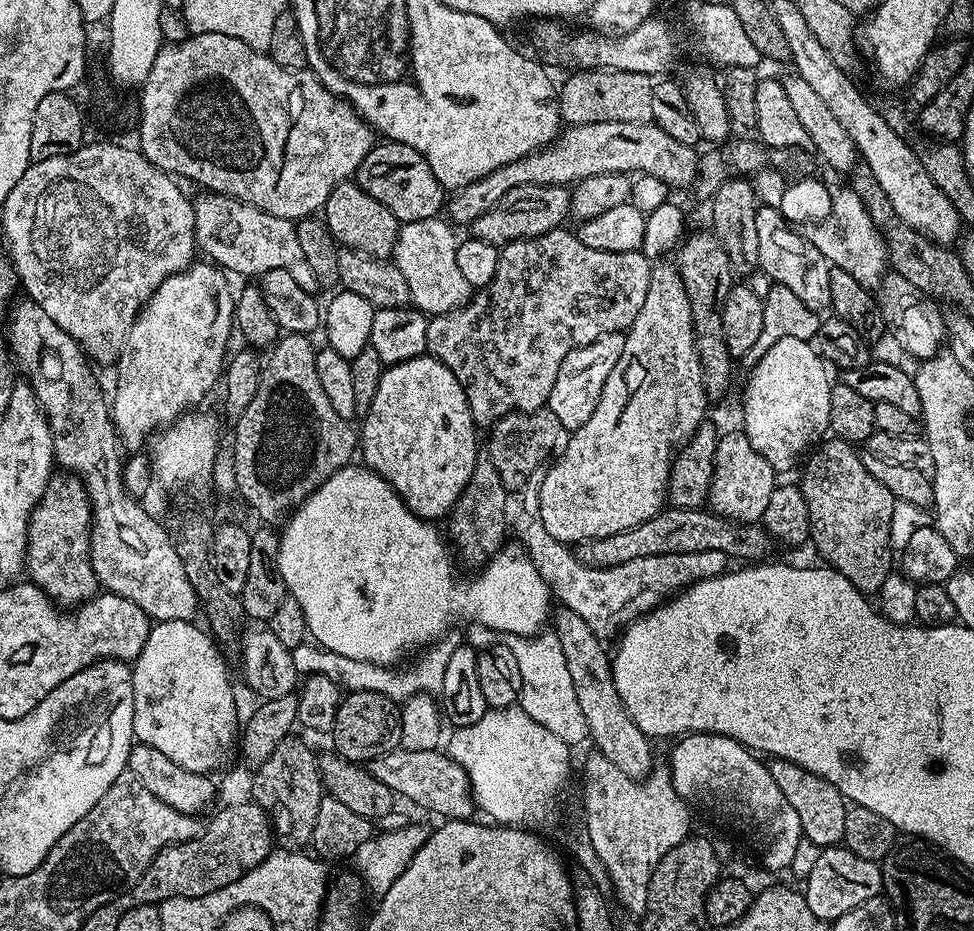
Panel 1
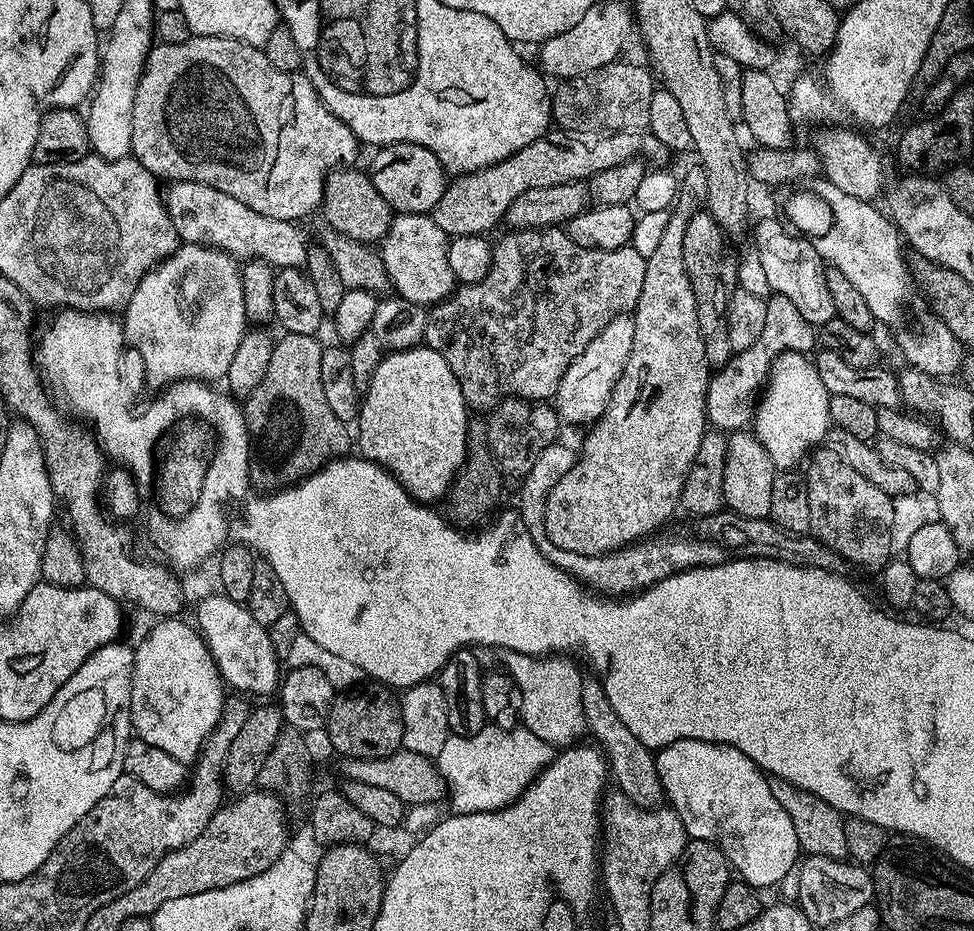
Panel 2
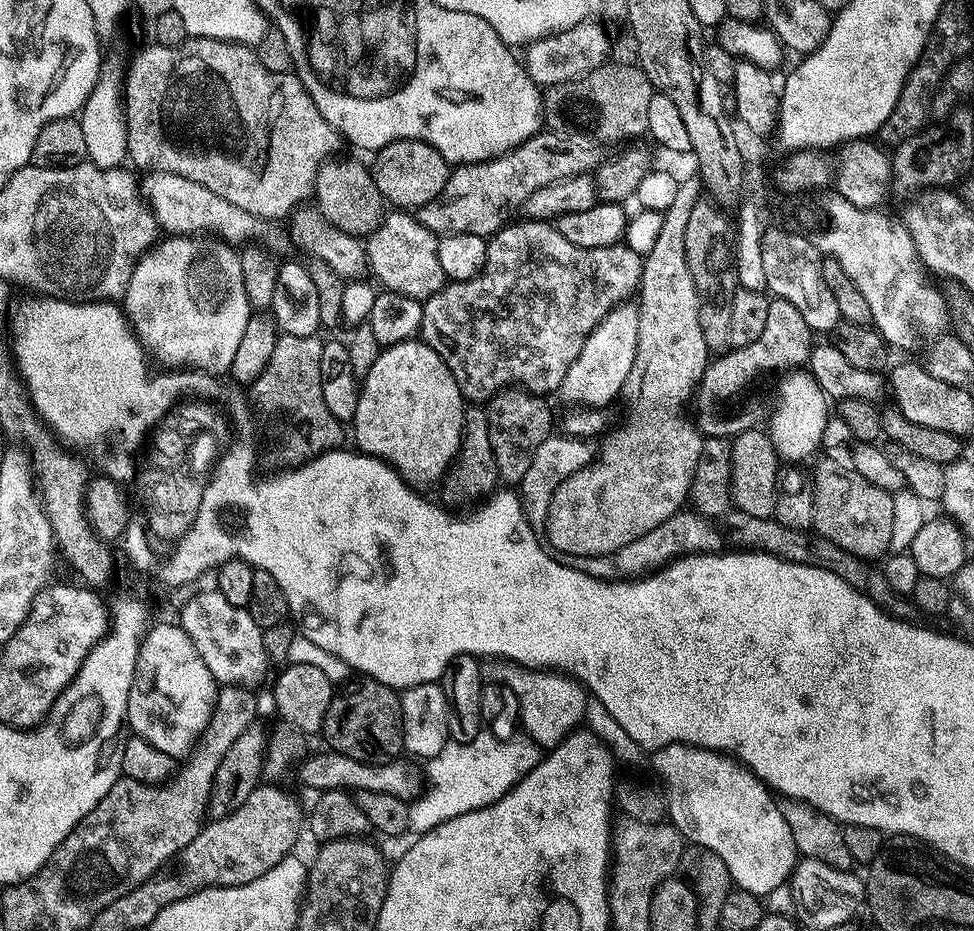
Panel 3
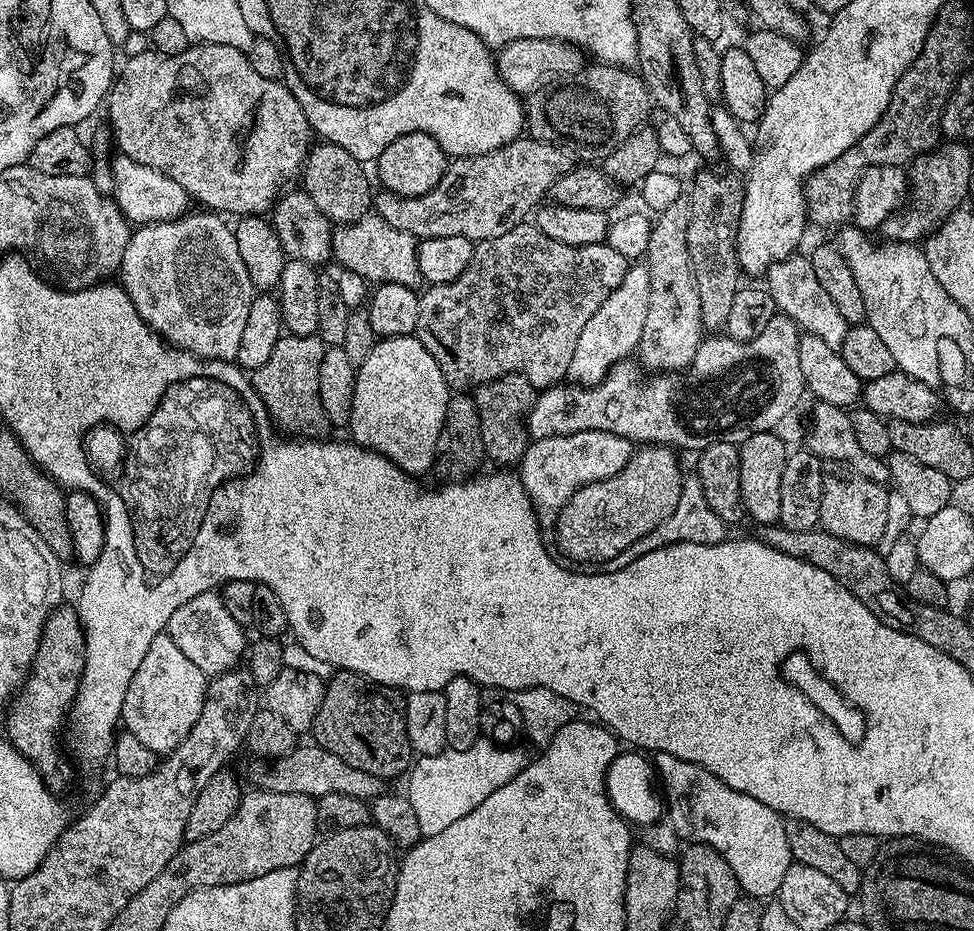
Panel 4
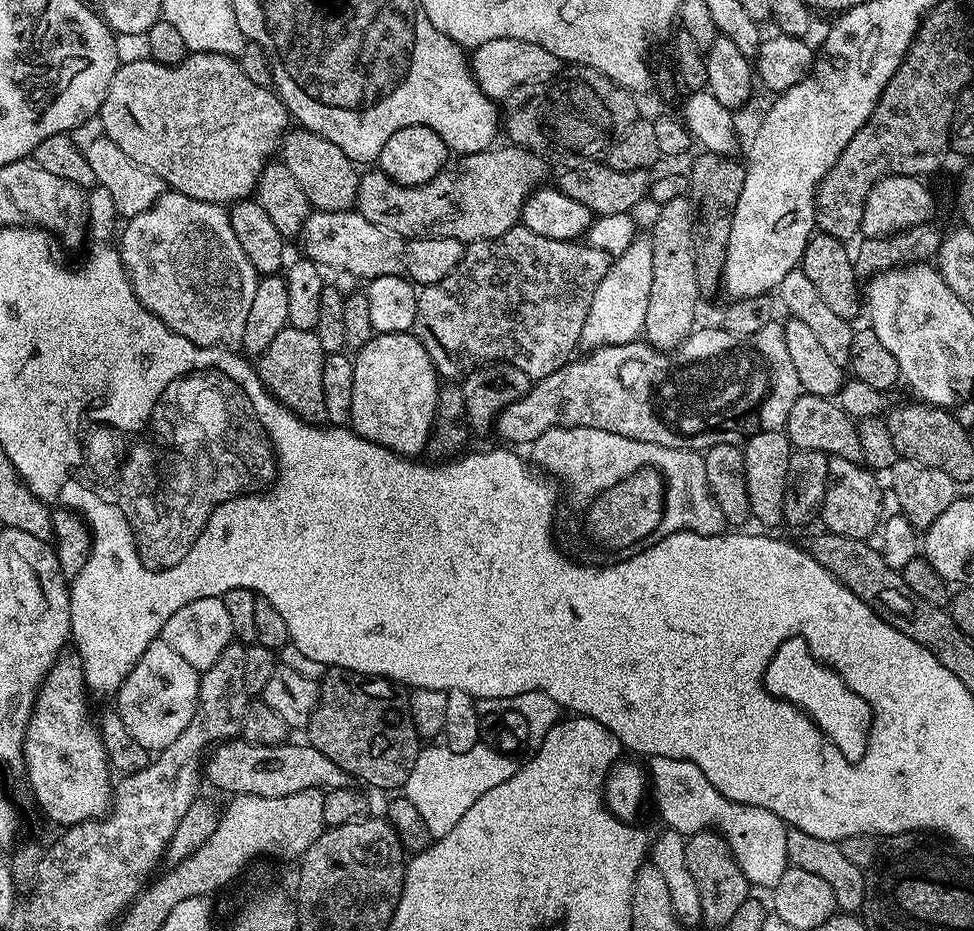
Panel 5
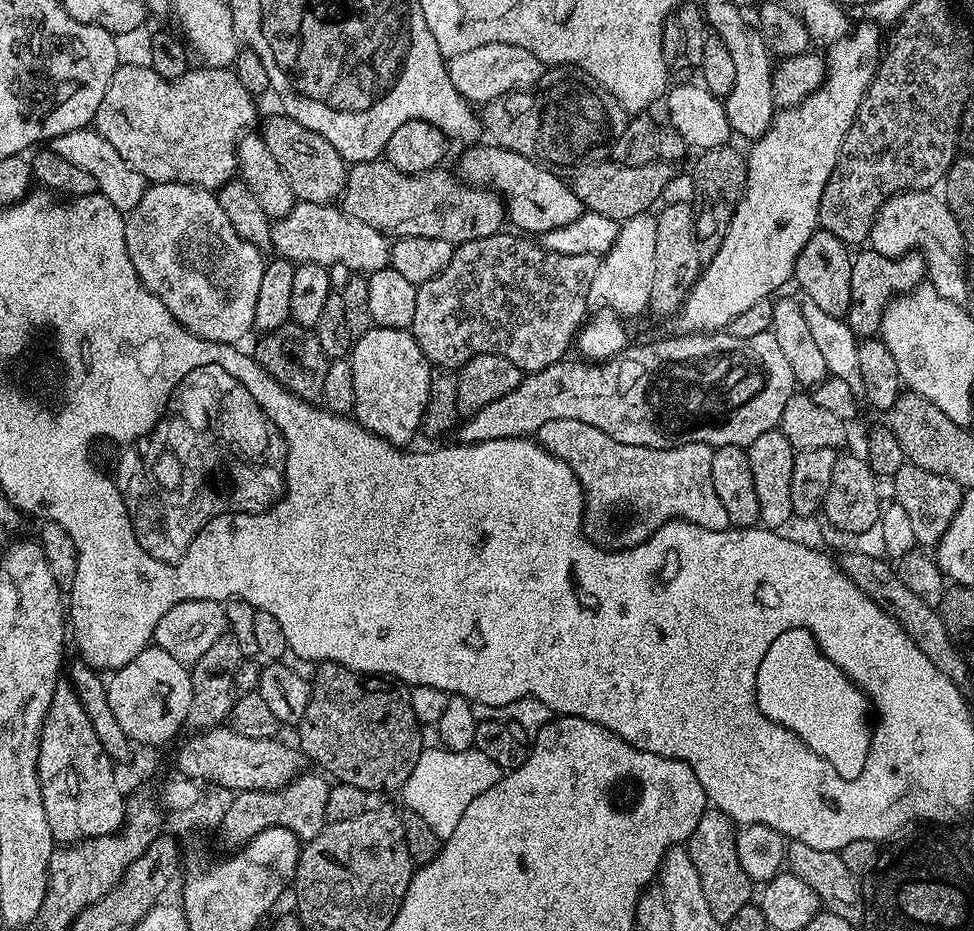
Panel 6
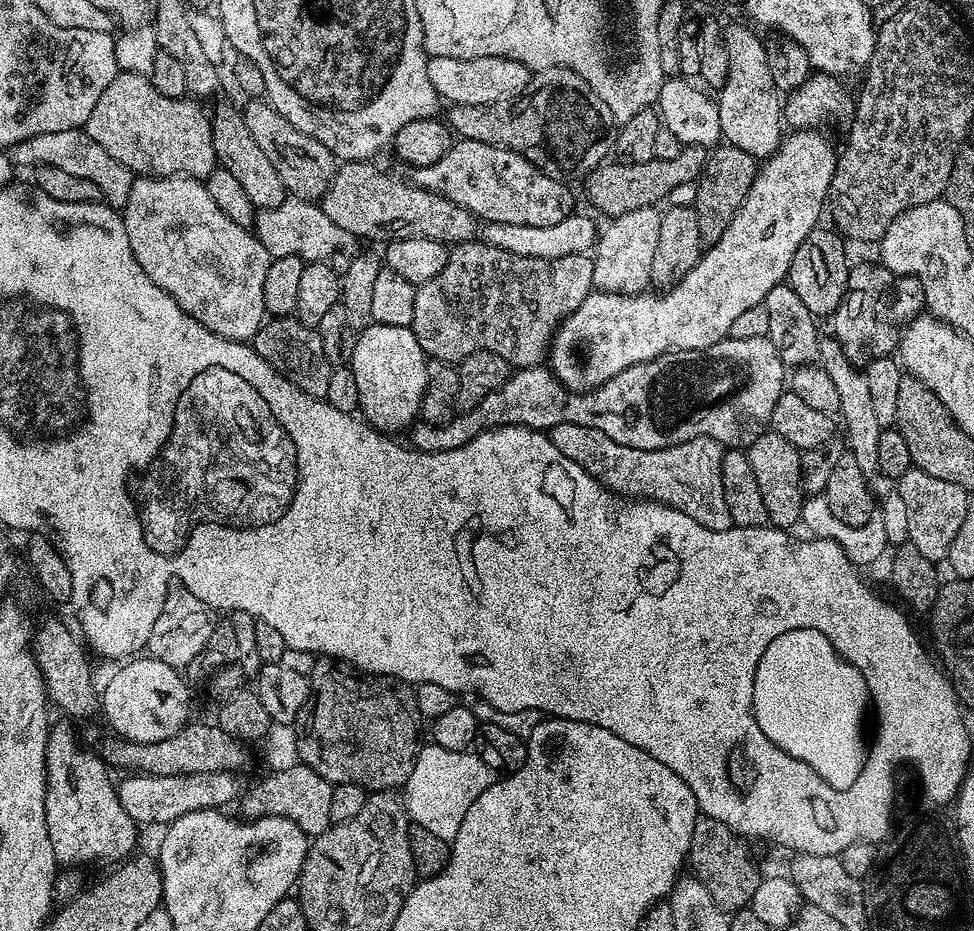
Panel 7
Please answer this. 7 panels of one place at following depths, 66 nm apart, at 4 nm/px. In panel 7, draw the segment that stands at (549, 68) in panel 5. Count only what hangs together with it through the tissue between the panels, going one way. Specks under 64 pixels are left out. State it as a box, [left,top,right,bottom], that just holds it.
[428,56,530,106]

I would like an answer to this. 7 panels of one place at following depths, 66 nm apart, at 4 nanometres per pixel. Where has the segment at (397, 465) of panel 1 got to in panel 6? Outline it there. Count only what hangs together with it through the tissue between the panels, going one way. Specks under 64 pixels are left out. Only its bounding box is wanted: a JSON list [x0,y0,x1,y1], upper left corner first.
[350,327,434,446]

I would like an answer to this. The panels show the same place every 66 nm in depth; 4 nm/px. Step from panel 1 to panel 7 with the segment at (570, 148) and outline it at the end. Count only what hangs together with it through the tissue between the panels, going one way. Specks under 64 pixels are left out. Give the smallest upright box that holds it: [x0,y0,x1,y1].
[322,160,478,246]

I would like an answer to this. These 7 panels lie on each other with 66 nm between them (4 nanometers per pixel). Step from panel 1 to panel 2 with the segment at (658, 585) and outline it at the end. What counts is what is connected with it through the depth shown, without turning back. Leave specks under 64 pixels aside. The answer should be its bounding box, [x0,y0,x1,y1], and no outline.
[518,442,726,598]

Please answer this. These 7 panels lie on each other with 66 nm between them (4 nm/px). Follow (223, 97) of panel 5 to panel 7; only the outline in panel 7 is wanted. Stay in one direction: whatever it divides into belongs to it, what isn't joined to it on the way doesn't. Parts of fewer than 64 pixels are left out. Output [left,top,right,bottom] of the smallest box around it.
[83,71,218,181]

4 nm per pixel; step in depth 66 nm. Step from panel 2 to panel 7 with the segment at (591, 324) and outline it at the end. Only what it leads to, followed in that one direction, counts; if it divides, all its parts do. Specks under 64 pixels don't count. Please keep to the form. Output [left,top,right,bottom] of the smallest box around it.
[411,238,594,368]

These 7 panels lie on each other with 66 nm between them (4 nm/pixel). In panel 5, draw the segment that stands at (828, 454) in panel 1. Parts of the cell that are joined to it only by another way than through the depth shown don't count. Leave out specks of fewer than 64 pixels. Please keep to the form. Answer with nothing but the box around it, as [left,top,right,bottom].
[822,457,884,540]

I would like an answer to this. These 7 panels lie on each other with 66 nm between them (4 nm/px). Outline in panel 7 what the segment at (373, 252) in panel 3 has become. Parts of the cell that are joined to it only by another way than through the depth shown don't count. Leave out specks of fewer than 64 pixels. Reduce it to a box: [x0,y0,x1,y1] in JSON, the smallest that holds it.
[254,198,358,262]

